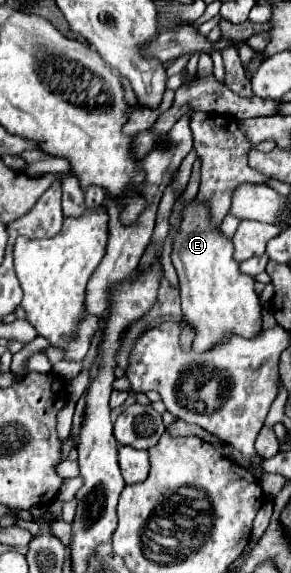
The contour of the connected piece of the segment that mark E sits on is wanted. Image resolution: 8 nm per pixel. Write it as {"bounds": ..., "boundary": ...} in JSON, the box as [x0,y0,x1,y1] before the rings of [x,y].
{"bounds":[172,199,260,351],"boundary":[[[192,199],[182,209],[182,221],[172,245],[172,265],[180,279],[182,313],[196,329],[194,351],[206,351],[232,335],[256,337],[260,333],[260,305],[254,293],[254,279],[240,271],[232,259],[234,245],[218,227],[210,225],[210,209],[202,201]]]}

